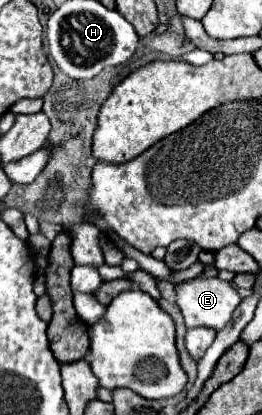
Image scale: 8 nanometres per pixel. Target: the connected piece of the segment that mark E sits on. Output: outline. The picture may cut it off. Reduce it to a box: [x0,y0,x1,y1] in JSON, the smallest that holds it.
[175,276,241,332]

